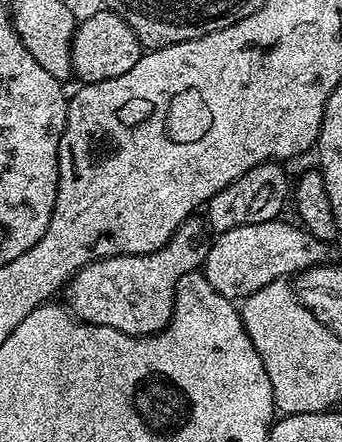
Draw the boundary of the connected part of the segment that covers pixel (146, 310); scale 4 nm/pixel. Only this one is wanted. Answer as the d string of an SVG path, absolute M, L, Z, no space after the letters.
M192 215L185 223L181 223L181 227L172 235L169 243L165 243L157 251L145 255L102 257L101 260L86 265L84 269L78 269L65 286L66 304L79 320L88 321L91 325L113 327L130 337L151 337L171 322L175 288L181 275L196 272L202 266L211 249L212 240L206 220L202 216Z

